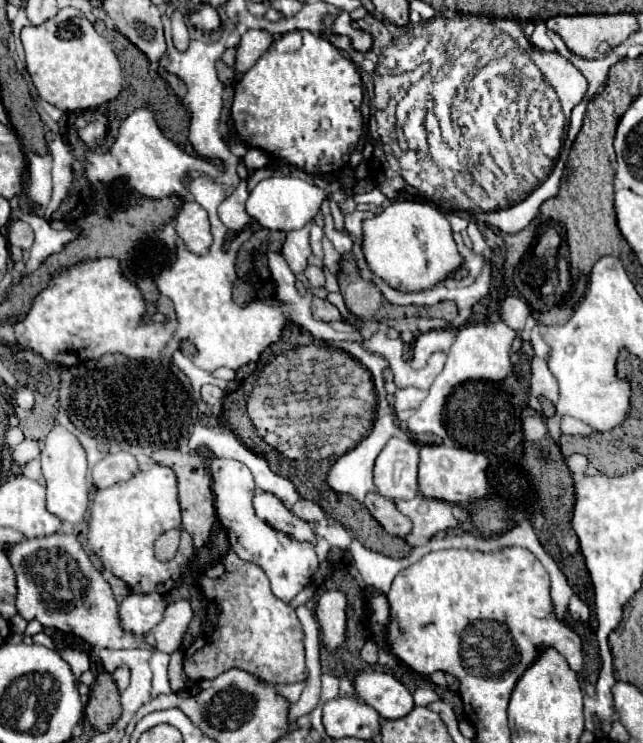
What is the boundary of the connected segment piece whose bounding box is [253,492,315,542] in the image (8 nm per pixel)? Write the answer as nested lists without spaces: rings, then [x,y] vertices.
[[[257,492],[253,496],[253,506],[257,516],[275,530],[281,530],[301,542],[315,542],[313,524],[297,518],[277,496],[271,496],[271,492]]]

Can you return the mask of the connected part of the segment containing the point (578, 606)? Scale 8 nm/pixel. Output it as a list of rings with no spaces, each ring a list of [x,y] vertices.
[[[571,596],[571,600],[569,600],[569,614],[575,618],[575,620],[581,620],[581,622],[585,622],[585,620],[589,620],[589,608],[587,608],[587,604],[579,598],[579,596]]]

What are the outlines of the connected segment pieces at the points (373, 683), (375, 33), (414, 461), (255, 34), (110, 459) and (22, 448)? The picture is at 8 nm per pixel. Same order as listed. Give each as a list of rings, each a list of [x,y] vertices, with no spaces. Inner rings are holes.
[[[361,672],[353,680],[353,686],[357,696],[387,720],[403,718],[415,706],[411,692],[393,674],[387,672]]]
[[[367,14],[365,18],[361,18],[361,20],[353,22],[353,26],[357,26],[357,28],[365,28],[365,30],[369,30],[369,32],[371,32],[373,42],[375,42],[375,46],[371,48],[371,52],[373,52],[373,54],[379,54],[379,52],[381,52],[381,46],[379,46],[379,44],[387,44],[387,42],[391,42],[389,30],[385,28],[387,24],[385,24],[385,22],[381,22],[381,20],[377,20],[377,18],[373,18],[373,14]]]
[[[391,438],[375,460],[377,492],[391,500],[409,500],[417,490],[419,444],[411,440]]]
[[[257,28],[247,30],[241,36],[241,44],[237,46],[235,70],[247,72],[271,44],[273,44],[273,36],[269,32],[263,32],[263,30],[257,30]]]
[[[129,452],[107,454],[101,462],[93,466],[93,484],[97,488],[109,488],[115,482],[129,480],[137,470],[137,460]]]
[[[25,438],[21,444],[17,444],[17,446],[11,448],[11,454],[13,454],[13,460],[15,460],[17,464],[25,466],[25,464],[33,462],[35,458],[39,458],[41,448],[39,448],[39,442],[37,442],[37,440],[27,440],[27,438]]]

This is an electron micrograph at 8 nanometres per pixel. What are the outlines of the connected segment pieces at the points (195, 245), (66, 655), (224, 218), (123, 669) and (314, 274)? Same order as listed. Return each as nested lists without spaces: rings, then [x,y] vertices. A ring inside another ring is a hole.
[[[183,202],[183,208],[175,218],[175,232],[189,252],[199,256],[209,252],[213,242],[211,226],[207,212],[197,202]]]
[[[65,648],[61,652],[61,658],[71,666],[73,674],[79,678],[83,672],[87,672],[90,669],[90,659],[86,652],[81,650],[75,650],[75,648]]]
[[[241,180],[239,186],[235,188],[235,192],[221,202],[221,206],[219,206],[219,218],[221,218],[221,222],[223,222],[229,230],[239,232],[239,230],[243,230],[243,228],[249,224],[251,216],[249,216],[247,210],[245,210],[247,196],[249,196],[247,180]]]
[[[119,666],[115,672],[113,672],[113,678],[117,682],[117,688],[123,692],[129,684],[129,668],[127,666]]]
[[[307,266],[305,270],[305,276],[307,276],[307,282],[313,290],[319,290],[325,286],[325,276],[323,276],[323,270],[317,268],[317,266]]]

